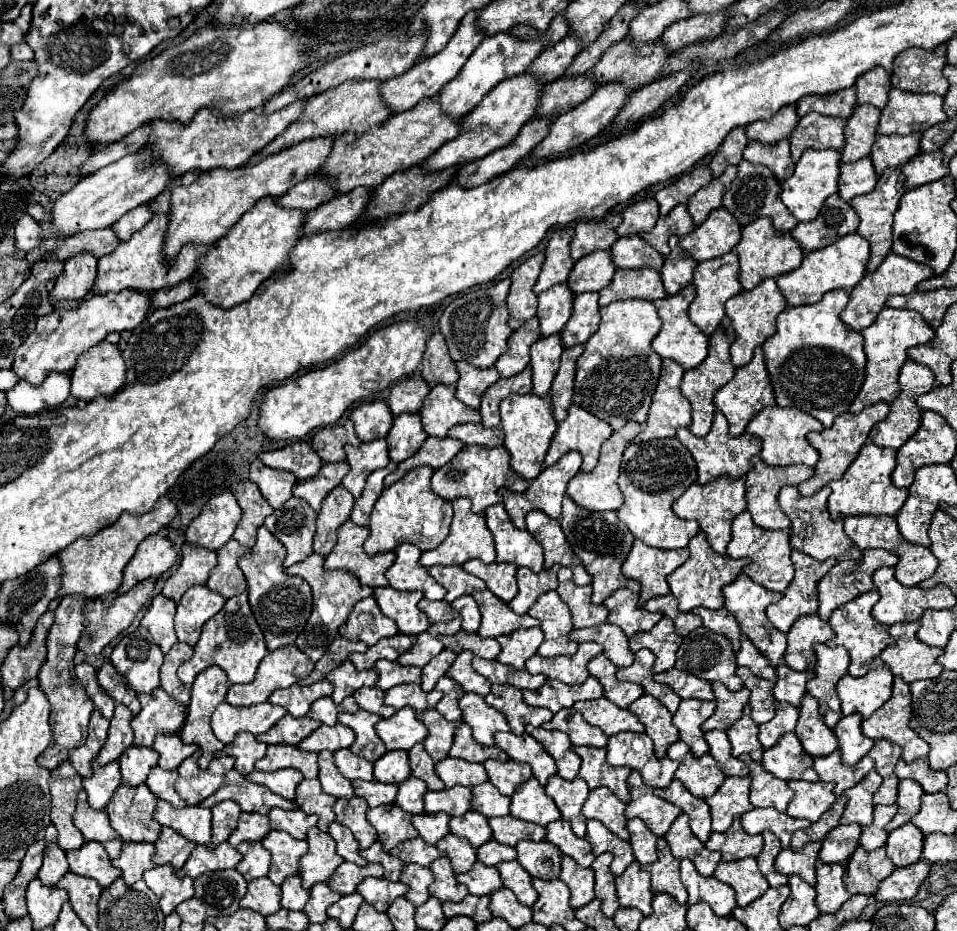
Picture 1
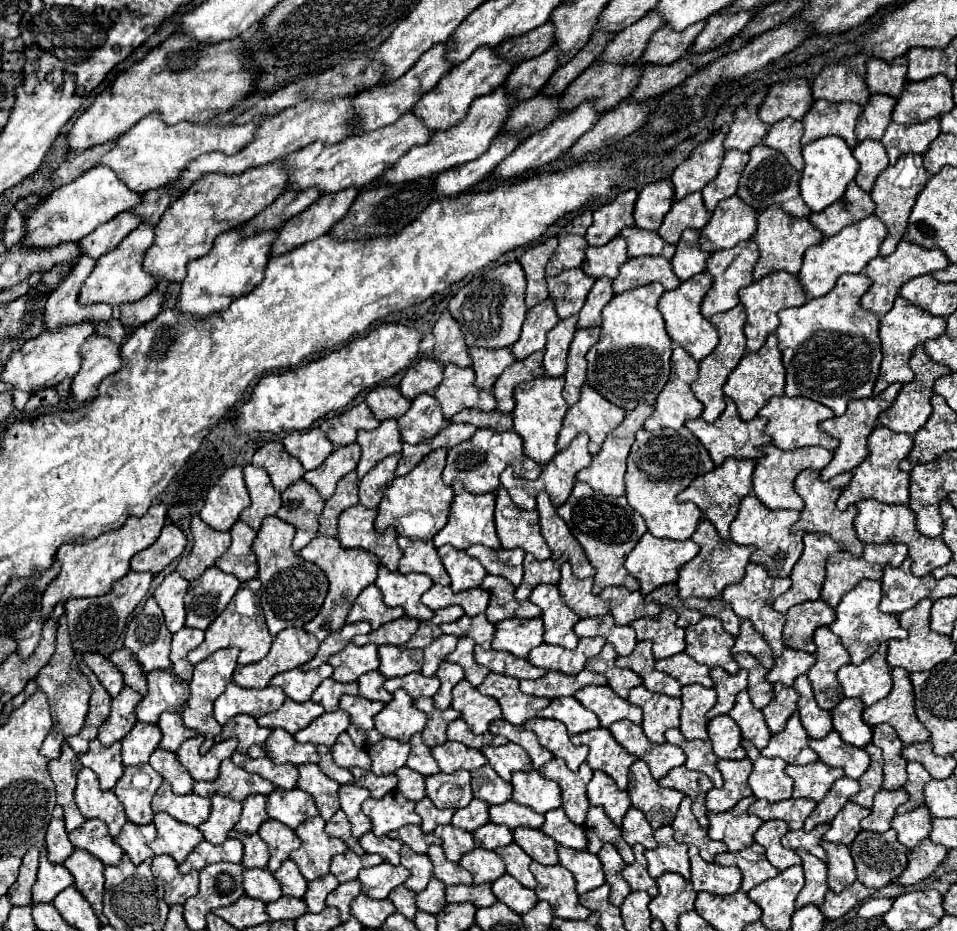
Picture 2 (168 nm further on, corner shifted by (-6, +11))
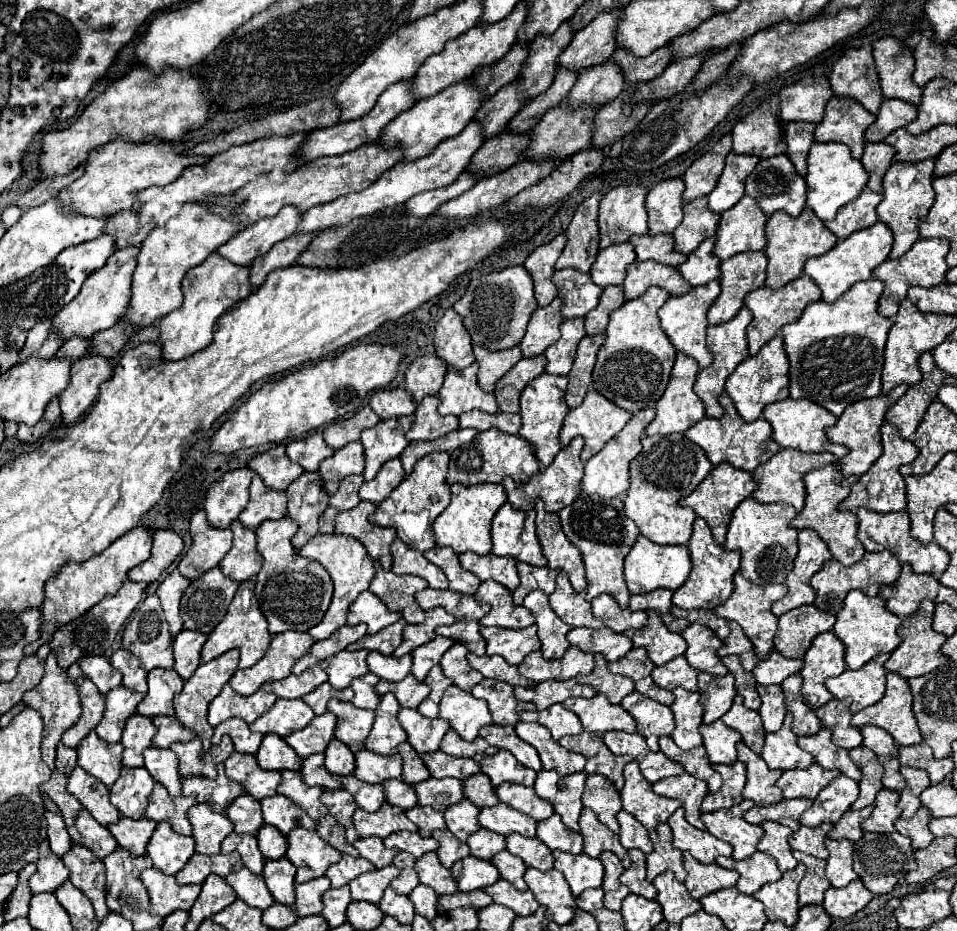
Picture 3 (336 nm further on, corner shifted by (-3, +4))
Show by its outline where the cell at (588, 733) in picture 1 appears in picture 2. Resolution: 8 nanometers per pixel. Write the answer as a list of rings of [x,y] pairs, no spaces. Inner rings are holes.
[[[574,696],[554,698],[548,708],[538,712],[538,716],[542,716],[542,718],[554,718],[554,720],[564,722],[570,734],[588,732],[588,730],[594,730],[594,728],[600,726],[596,714],[586,710],[586,708],[582,708],[582,704]]]

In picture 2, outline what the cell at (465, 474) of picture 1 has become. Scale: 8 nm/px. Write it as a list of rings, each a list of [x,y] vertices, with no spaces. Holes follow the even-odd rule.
[[[488,428],[476,430],[474,436],[454,448],[448,450],[448,460],[442,472],[442,480],[444,484],[452,484],[454,480],[464,482],[466,490],[472,494],[488,494],[488,492],[496,492],[500,486],[500,474],[506,466],[514,468],[514,474],[518,478],[526,478],[526,480],[536,480],[540,474],[540,466],[524,456],[522,452],[522,440],[516,432],[494,432]]]

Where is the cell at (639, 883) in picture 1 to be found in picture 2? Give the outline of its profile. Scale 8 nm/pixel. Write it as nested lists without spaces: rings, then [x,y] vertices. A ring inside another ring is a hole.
[[[636,844],[634,846],[634,864],[628,864],[624,870],[622,870],[622,878],[628,882],[628,886],[632,890],[644,890],[648,892],[652,898],[658,894],[658,886],[656,886],[656,880],[650,878],[648,870],[646,870],[646,860],[644,860],[644,846]]]

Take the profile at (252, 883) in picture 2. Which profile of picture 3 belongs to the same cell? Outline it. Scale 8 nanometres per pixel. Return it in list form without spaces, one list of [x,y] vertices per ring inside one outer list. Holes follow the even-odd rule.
[[[243,867],[237,873],[227,875],[225,881],[235,889],[237,897],[241,901],[245,901],[247,905],[251,905],[251,907],[257,907],[257,909],[263,911],[263,909],[267,909],[275,903],[275,899],[271,897],[267,885],[263,883],[263,877],[251,873],[247,867]]]

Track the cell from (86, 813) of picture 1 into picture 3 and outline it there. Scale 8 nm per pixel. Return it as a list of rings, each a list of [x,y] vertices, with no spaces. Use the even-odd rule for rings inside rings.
[[[79,765],[71,773],[67,789],[81,801],[81,805],[91,813],[97,823],[111,825],[119,819],[117,807],[109,801],[109,789],[99,779],[83,771]]]

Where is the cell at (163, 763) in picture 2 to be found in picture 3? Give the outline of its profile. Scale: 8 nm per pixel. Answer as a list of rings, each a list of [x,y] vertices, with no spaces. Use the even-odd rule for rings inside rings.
[[[149,747],[149,749],[145,749],[143,757],[145,757],[145,769],[151,773],[151,777],[157,783],[161,783],[169,791],[169,795],[179,795],[181,777],[177,771],[177,755],[173,755],[171,749]]]

